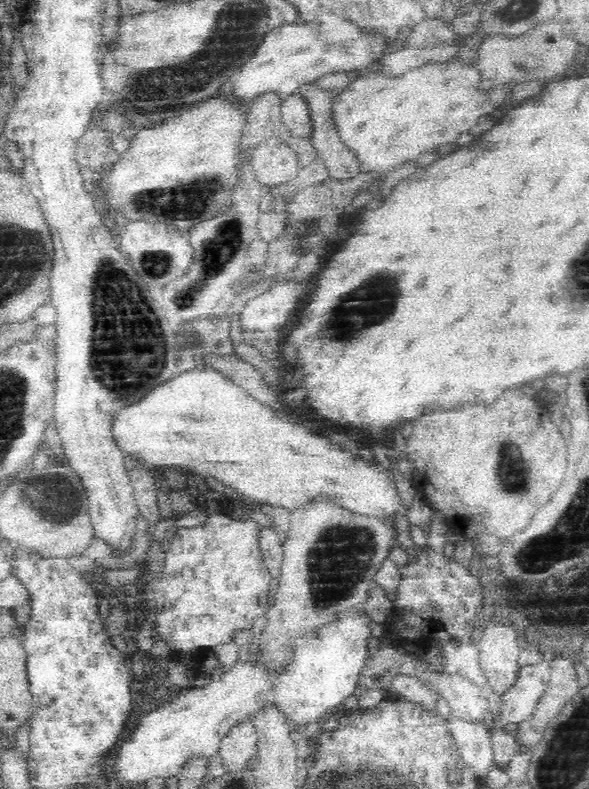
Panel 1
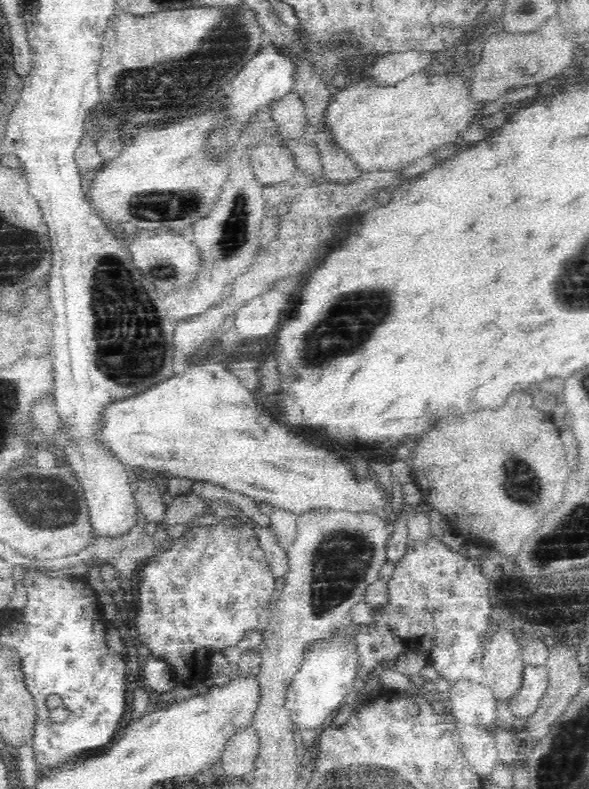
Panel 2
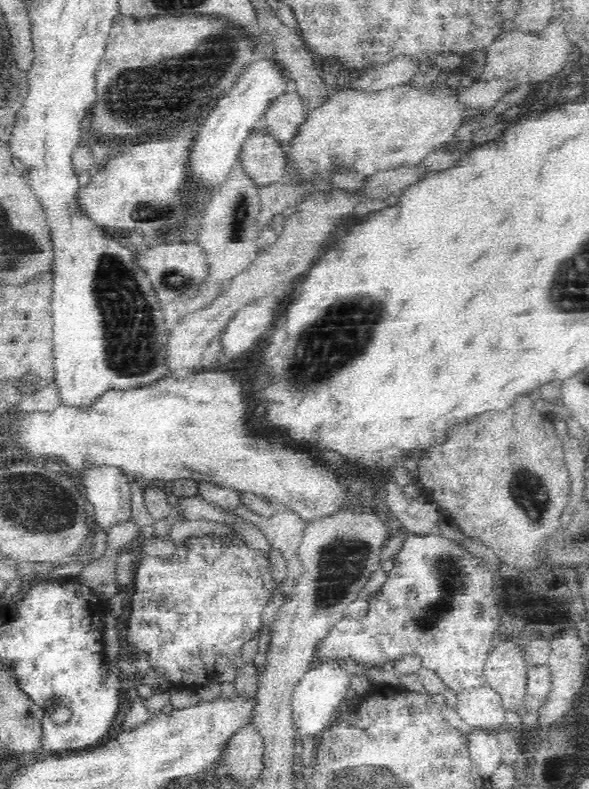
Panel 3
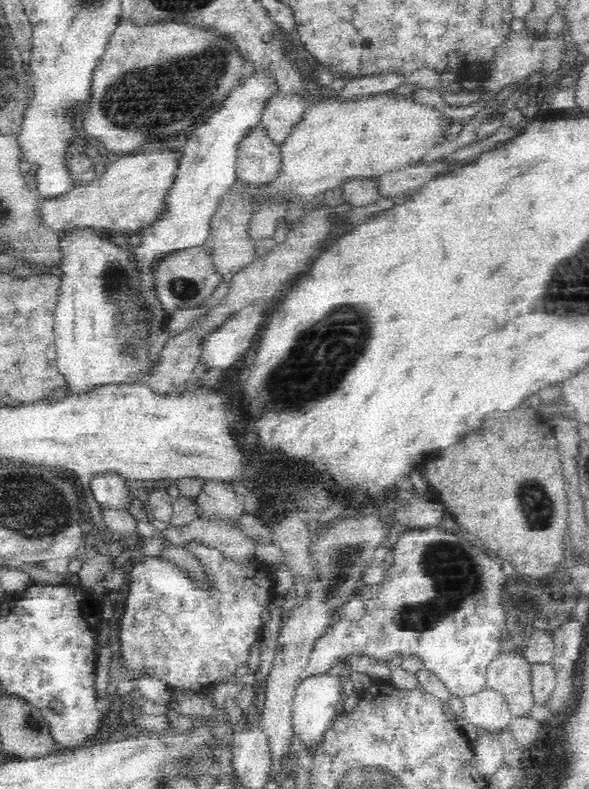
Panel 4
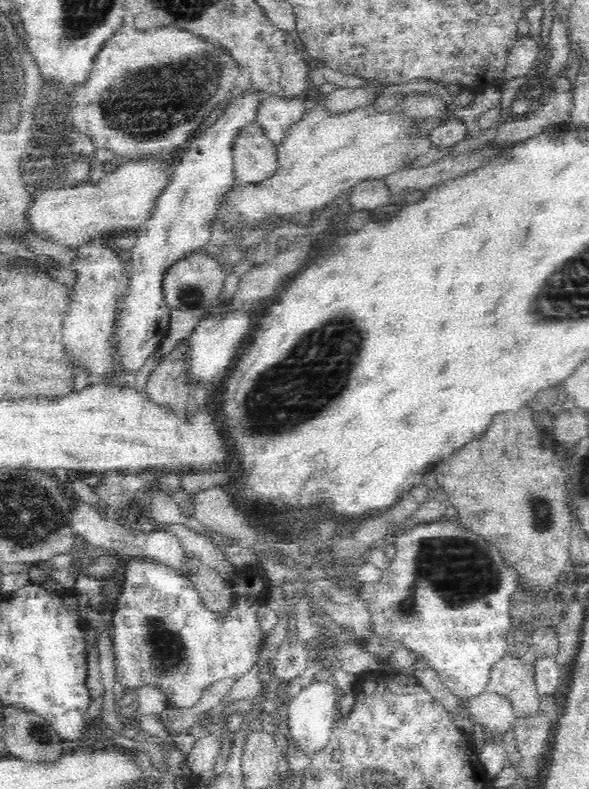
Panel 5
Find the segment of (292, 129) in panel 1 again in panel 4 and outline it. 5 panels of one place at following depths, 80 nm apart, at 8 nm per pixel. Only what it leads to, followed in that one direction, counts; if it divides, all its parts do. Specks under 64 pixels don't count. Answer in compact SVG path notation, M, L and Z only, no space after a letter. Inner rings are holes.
M299 93L277 94L268 100L260 124L277 145L281 145L294 124L303 119L308 103Z

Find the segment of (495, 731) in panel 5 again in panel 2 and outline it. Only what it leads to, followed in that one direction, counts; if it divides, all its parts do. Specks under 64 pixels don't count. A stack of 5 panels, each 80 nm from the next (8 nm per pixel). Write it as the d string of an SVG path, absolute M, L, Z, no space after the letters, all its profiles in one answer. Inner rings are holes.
M466 680L449 683L449 686L444 700L447 700L456 721L490 728L494 726L496 697L489 687Z

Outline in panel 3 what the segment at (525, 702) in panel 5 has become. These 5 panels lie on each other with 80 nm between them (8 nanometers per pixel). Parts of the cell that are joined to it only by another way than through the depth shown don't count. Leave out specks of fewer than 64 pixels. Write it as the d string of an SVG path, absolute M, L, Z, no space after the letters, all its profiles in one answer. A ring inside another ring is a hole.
M502 640L489 650L483 666L486 685L500 695L505 710L518 712L526 694L527 667L522 647L512 640Z

